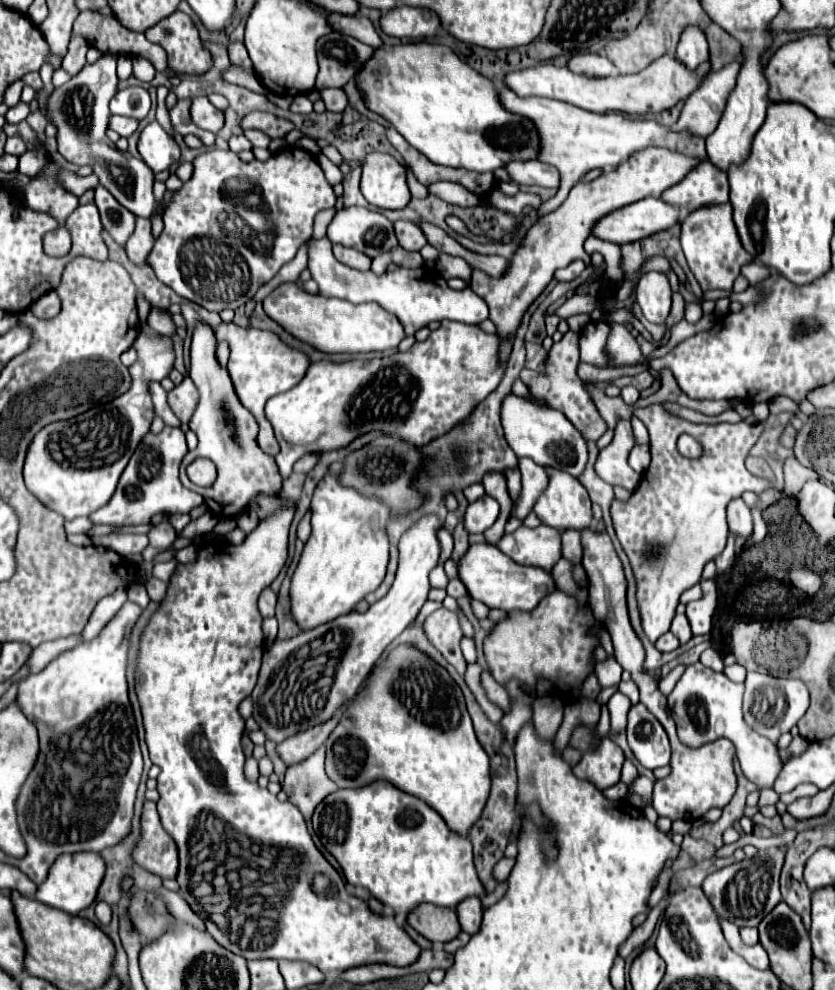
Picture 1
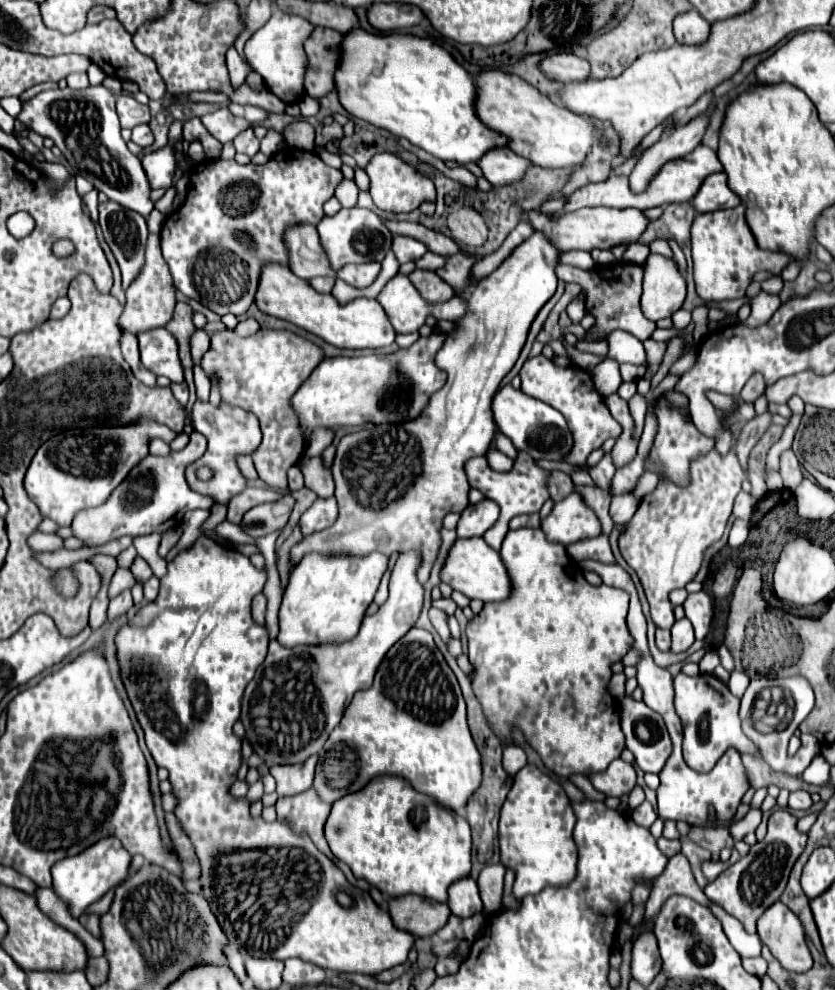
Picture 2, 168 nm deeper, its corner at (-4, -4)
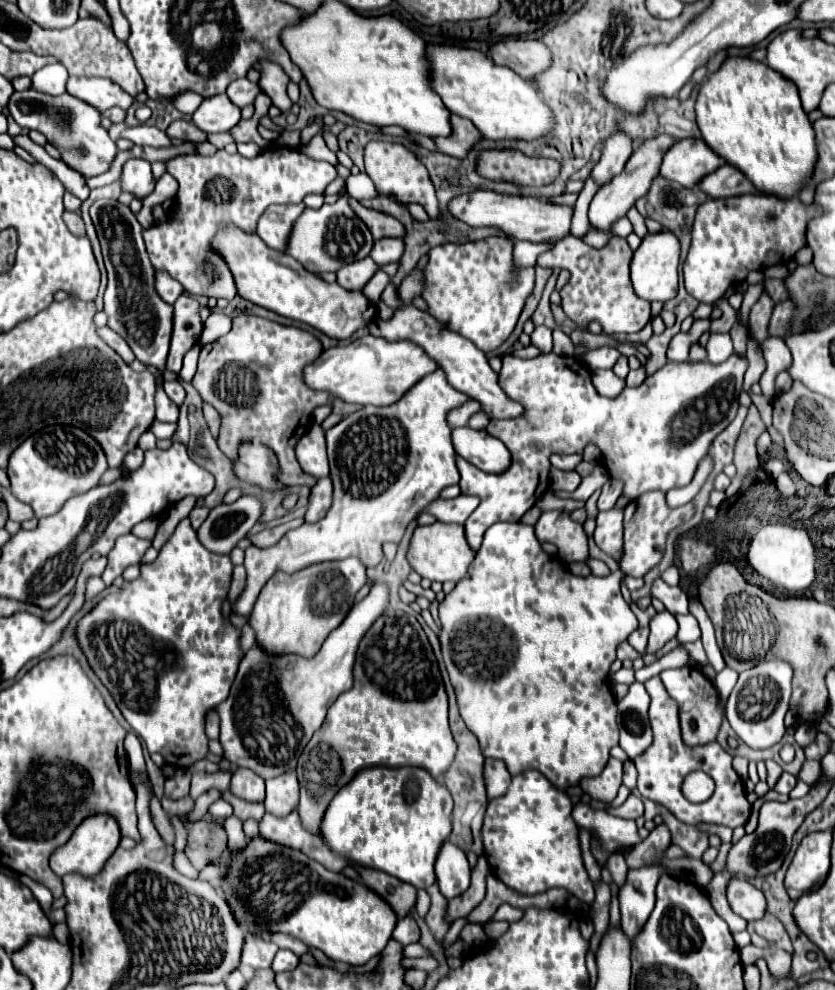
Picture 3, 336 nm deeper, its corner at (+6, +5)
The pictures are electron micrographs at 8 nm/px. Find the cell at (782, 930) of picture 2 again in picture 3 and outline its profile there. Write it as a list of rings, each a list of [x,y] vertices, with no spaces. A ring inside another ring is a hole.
[[[734,878],[728,884],[728,902],[732,910],[748,922],[762,920],[766,916],[764,894],[758,888],[754,888],[748,880]]]

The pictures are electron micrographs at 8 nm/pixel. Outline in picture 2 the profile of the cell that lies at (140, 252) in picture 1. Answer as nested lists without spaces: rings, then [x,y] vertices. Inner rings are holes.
[[[152,233],[150,243],[146,245],[146,265],[144,265],[140,277],[136,277],[136,281],[126,291],[126,305],[118,319],[118,327],[122,331],[130,331],[130,333],[138,333],[138,331],[144,331],[150,327],[162,327],[172,319],[174,305],[176,305],[176,287],[174,287],[170,269],[160,253],[160,239],[158,239],[158,235]]]

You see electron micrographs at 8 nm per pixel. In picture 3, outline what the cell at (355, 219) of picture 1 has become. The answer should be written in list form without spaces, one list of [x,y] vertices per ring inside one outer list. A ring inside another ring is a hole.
[[[344,186],[340,188],[340,198],[334,204],[324,204],[322,208],[306,208],[300,218],[296,220],[292,228],[292,238],[288,242],[288,254],[296,258],[306,270],[314,274],[322,272],[336,272],[344,264],[350,264],[354,260],[362,260],[370,254],[374,246],[372,232],[368,232],[368,226],[352,212],[350,206],[350,194],[344,192]]]

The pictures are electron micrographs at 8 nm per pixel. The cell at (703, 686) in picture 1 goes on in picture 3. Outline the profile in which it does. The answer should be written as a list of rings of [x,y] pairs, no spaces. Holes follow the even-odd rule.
[[[692,666],[676,668],[676,670],[664,670],[660,674],[668,694],[678,702],[680,708],[680,728],[682,728],[682,740],[686,746],[704,746],[716,740],[722,720],[724,720],[724,710],[720,708],[720,698],[714,688],[714,684],[698,670]]]

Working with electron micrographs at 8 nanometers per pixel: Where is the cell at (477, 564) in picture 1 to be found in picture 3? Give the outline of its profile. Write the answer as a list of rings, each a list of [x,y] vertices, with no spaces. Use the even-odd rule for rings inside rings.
[[[434,522],[430,526],[420,526],[416,528],[410,550],[408,550],[408,562],[410,566],[422,576],[432,582],[458,582],[468,578],[468,566],[474,560],[474,550],[466,542],[464,528],[460,524],[444,524],[444,522]]]

